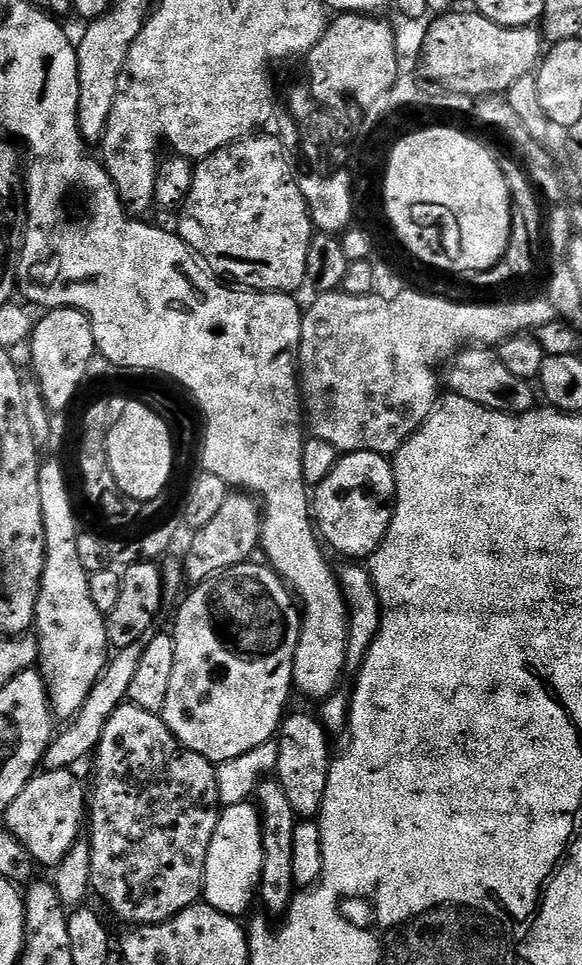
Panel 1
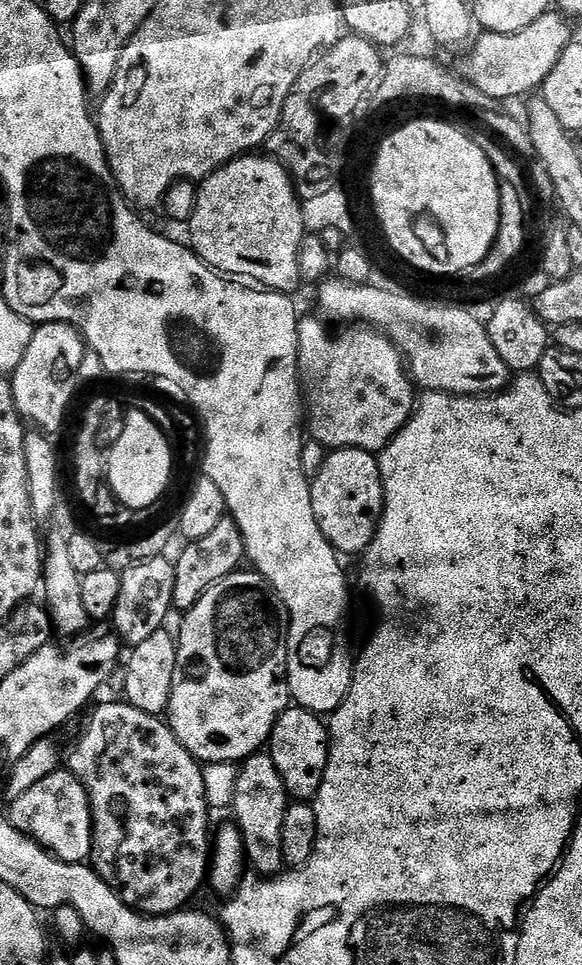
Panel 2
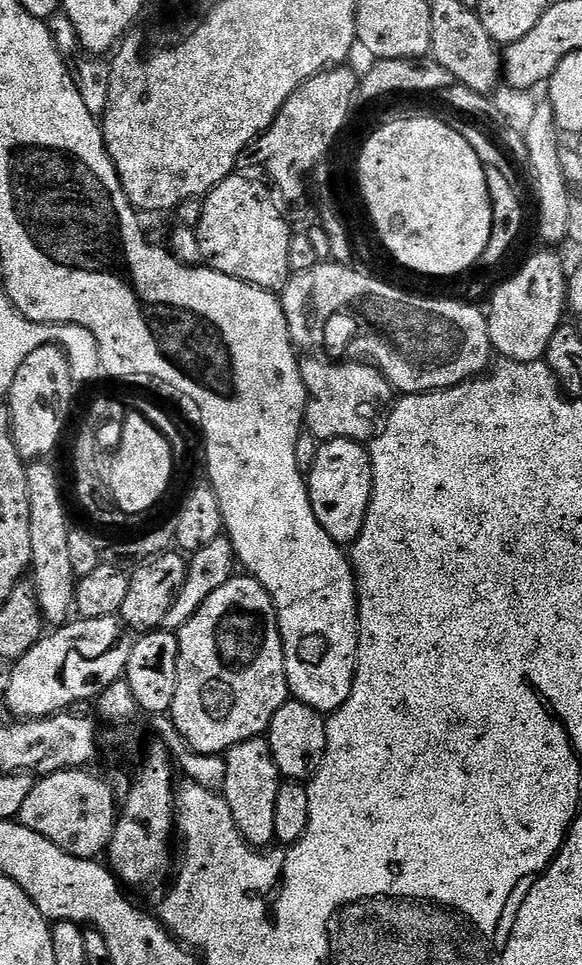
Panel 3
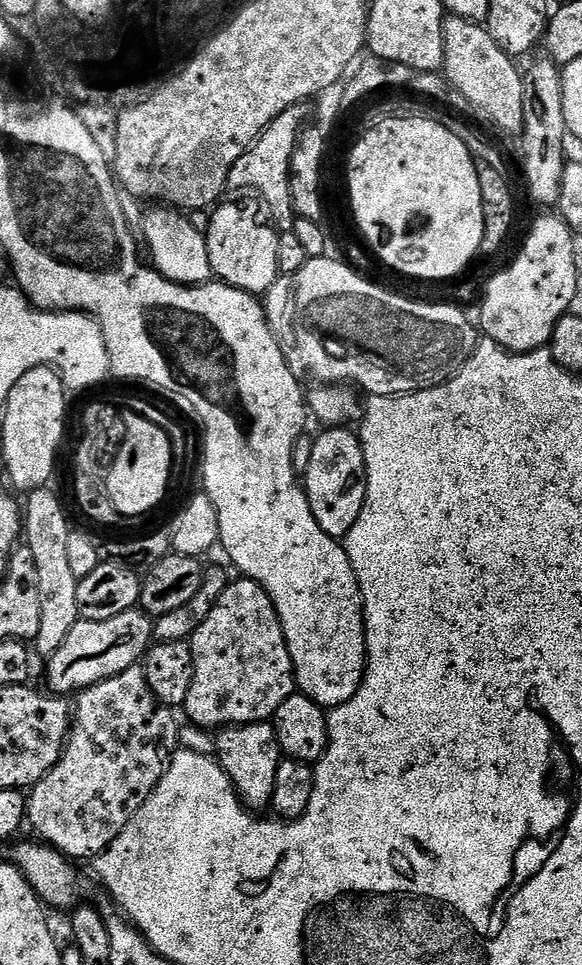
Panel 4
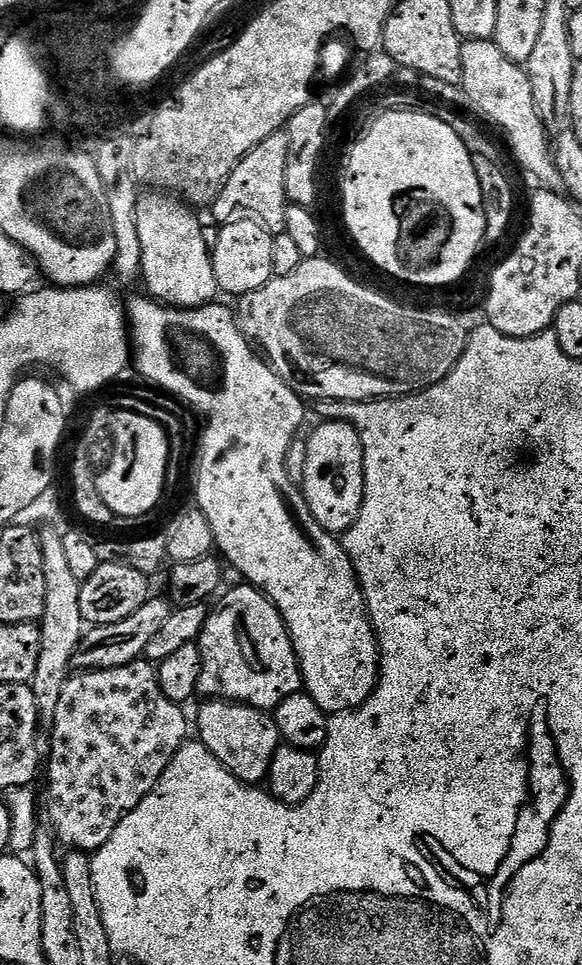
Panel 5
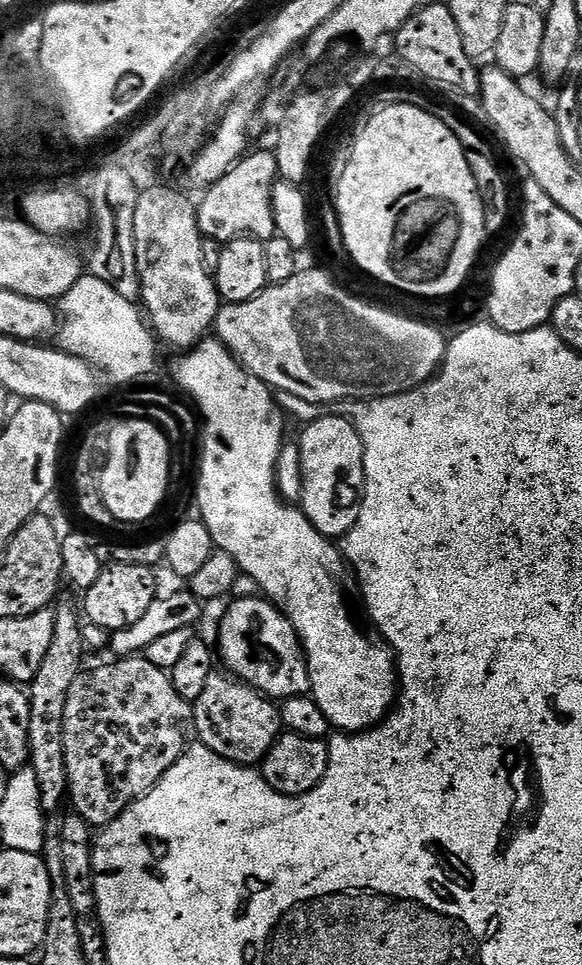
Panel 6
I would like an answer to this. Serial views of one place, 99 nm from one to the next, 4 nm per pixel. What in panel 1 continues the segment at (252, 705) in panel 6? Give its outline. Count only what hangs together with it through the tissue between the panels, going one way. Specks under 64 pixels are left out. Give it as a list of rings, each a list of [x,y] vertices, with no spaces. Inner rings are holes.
[[[265,778],[260,781],[254,793],[254,800],[260,810],[264,851],[258,900],[259,903],[264,903],[266,911],[284,914],[292,904],[293,896],[298,892],[294,882],[294,826],[298,822],[298,817],[290,806],[282,786],[275,778]]]

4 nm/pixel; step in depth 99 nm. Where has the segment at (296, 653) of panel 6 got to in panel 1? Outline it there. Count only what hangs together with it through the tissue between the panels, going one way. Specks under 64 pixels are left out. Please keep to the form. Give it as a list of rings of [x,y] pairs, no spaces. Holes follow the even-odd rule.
[[[249,562],[239,564],[225,572],[219,572],[217,576],[212,576],[206,582],[195,585],[191,589],[192,593],[184,600],[184,605],[176,612],[176,629],[170,632],[174,642],[174,671],[170,673],[170,690],[166,690],[166,706],[162,713],[162,718],[166,726],[178,738],[178,742],[186,745],[191,752],[202,754],[213,764],[219,765],[227,760],[238,758],[271,741],[280,731],[280,721],[286,715],[284,707],[288,704],[288,695],[293,695],[294,685],[292,675],[294,674],[294,654],[298,646],[300,637],[300,626],[302,623],[301,613],[298,611],[297,601],[287,584],[272,571],[271,567],[263,563]]]

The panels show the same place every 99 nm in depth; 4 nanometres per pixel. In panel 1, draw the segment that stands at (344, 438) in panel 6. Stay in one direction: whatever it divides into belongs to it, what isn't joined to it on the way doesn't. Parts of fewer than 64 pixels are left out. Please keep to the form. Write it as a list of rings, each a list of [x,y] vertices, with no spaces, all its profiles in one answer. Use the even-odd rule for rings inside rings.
[[[372,452],[341,455],[326,482],[315,485],[310,500],[310,511],[323,543],[329,549],[332,547],[334,551],[348,556],[344,558],[371,558],[388,537],[395,507],[396,483],[392,461],[387,455]]]

